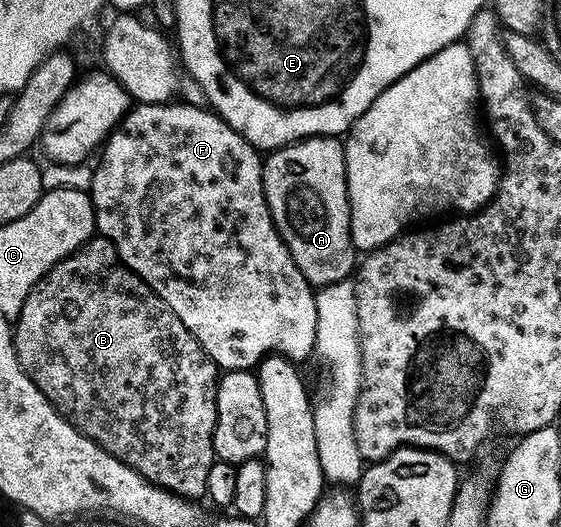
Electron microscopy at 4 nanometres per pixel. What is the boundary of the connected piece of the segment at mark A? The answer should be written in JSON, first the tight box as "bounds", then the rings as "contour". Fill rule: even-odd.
{"bounds":[262,135,358,289],"contour":[[[315,135],[309,139],[300,139],[297,143],[292,143],[288,147],[280,147],[277,151],[267,152],[263,156],[262,162],[264,165],[262,169],[264,196],[268,202],[272,220],[276,223],[276,232],[280,234],[280,240],[288,247],[288,251],[294,257],[294,261],[298,265],[300,272],[308,278],[308,282],[316,289],[323,289],[345,282],[353,274],[354,268],[357,266],[358,252],[355,244],[352,243],[352,234],[350,233],[350,201],[348,200],[348,178],[346,177],[343,142],[331,135]]]}

